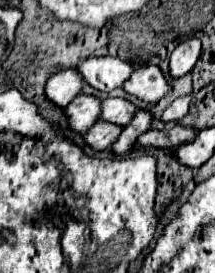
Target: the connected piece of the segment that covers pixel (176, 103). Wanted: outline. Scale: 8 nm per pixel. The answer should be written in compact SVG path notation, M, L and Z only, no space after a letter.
M179 96L175 98L163 112L163 120L165 122L177 122L181 120L187 112L189 112L189 106L191 106L191 96Z

